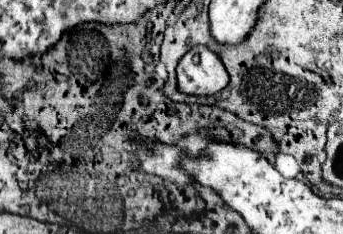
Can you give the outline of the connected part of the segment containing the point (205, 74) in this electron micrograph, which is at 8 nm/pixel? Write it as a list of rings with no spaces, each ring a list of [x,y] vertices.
[[[191,49],[177,65],[177,87],[189,95],[215,95],[229,83],[221,59],[205,49]]]

